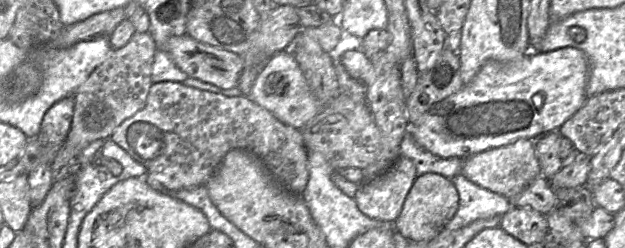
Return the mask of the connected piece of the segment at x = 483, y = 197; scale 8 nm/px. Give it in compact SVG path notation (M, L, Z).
M462 175L450 180L458 192L459 205L445 226L448 230L457 230L478 219L503 216L512 209L509 199L479 187Z

